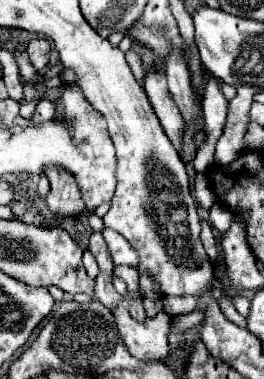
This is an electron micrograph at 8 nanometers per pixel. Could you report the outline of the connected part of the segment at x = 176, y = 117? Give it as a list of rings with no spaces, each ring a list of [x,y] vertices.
[[[148,72],[146,80],[144,80],[144,90],[150,98],[150,104],[166,132],[166,136],[170,138],[170,142],[174,144],[174,148],[180,154],[180,130],[184,130],[184,120],[182,114],[178,110],[178,106],[174,104],[174,98],[166,86],[166,74],[164,72]]]

